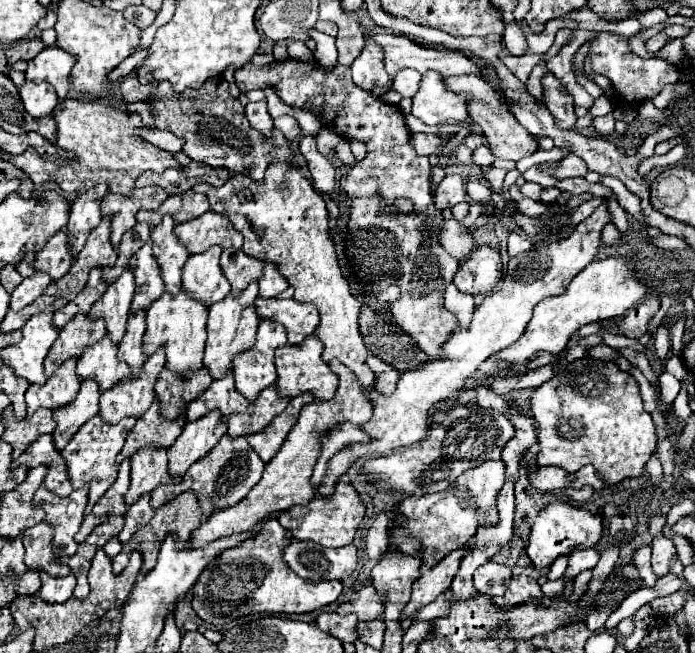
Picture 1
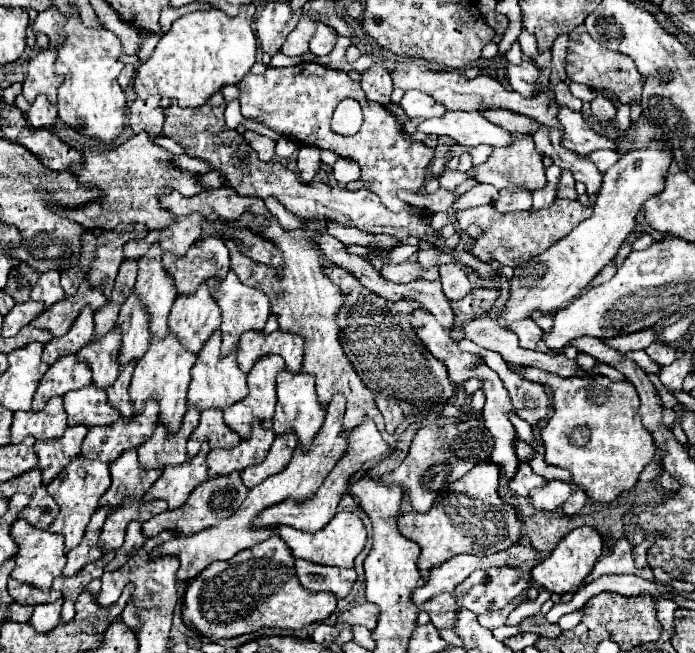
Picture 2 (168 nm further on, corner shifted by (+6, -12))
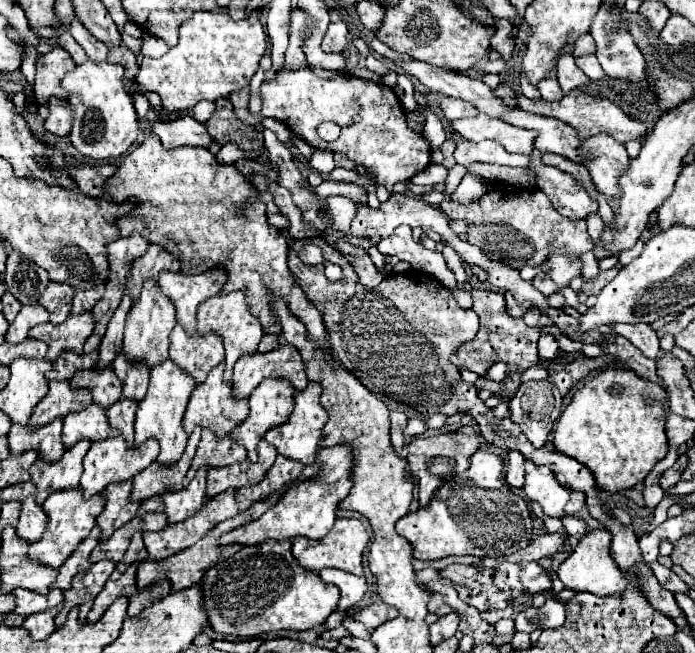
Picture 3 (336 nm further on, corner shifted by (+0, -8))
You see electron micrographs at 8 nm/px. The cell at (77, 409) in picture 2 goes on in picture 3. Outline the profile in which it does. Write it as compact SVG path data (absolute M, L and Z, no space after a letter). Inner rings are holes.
M89 404L89 408L83 408L81 412L69 412L63 420L63 444L65 448L73 446L77 440L87 438L91 442L103 440L109 436L115 436L117 430L109 424L105 416L105 408L99 404Z

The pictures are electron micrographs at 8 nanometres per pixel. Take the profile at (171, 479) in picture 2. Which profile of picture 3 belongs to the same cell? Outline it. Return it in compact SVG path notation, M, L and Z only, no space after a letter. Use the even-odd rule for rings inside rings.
M201 468L201 472L197 472L197 476L189 482L187 488L143 500L137 514L143 516L145 512L165 512L169 522L185 520L187 516L195 514L205 502L205 476L207 468Z

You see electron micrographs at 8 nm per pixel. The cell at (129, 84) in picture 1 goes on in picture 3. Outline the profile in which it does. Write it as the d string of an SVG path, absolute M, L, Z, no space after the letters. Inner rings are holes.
M183 116L177 120L155 120L153 122L153 134L159 136L161 144L165 148L177 148L177 146L203 146L209 148L213 142L207 134L205 124L193 120L191 116Z

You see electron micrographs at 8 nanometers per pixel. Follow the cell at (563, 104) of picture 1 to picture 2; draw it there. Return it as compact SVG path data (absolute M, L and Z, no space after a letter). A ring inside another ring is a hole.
M559 108L559 122L563 124L563 140L561 144L575 152L579 158L589 158L595 150L617 150L615 142L607 136L597 134L579 112L569 108Z

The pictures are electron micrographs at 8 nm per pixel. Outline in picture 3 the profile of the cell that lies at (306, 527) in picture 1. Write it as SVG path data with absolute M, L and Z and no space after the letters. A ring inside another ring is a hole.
M337 518L333 530L321 540L309 540L305 536L293 538L293 556L305 570L317 572L321 568L339 568L351 574L363 574L363 552L369 546L371 536L367 526L359 518Z

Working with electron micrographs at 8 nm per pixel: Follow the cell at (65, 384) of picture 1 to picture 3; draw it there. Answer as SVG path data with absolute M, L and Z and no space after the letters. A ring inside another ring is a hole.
M53 420L45 424L45 428L29 428L27 424L21 428L21 424L13 424L9 432L11 454L21 454L31 448L49 462L59 460L65 452L65 444L61 442L61 420Z

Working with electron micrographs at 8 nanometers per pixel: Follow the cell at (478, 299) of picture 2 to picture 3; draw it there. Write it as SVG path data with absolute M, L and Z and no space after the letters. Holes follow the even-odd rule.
M473 290L473 312L479 314L481 320L481 328L477 332L477 336L471 342L465 342L459 346L459 350L451 356L451 360L455 362L457 368L467 368L477 372L479 376L485 376L485 368L487 364L493 362L507 362L511 376L505 382L505 388L501 394L501 398L509 398L515 394L515 390L519 388L519 376L523 370L531 368L537 362L537 338L541 334L539 328L531 328L527 326L523 320L511 318L505 310L505 296L501 292L489 292L489 290Z

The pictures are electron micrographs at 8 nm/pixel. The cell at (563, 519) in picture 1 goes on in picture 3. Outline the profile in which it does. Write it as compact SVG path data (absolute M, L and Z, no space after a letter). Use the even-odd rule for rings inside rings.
M599 528L581 536L579 544L573 548L569 558L559 564L557 578L565 584L565 588L575 592L591 592L595 596L611 596L611 594L623 592L625 576L609 554L609 532L605 528Z

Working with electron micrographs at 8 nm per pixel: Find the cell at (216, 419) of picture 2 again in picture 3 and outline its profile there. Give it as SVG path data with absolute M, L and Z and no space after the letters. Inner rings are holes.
M203 432L201 442L197 446L197 454L193 458L193 464L185 476L185 486L191 482L191 478L195 476L197 468L201 466L227 466L233 462L241 462L247 458L245 448L241 448L241 444L233 442L231 436L225 436L225 440L217 440L217 436L213 436L213 432Z

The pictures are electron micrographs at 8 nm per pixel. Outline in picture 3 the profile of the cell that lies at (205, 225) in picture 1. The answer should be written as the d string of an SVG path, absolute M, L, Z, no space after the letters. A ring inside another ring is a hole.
M211 268L209 272L201 272L201 274L185 274L185 272L161 272L159 276L159 286L163 290L165 296L169 296L177 308L177 320L185 326L187 334L193 334L197 330L197 306L213 296L213 294L219 294L225 286L225 280L227 280L227 272L225 268Z

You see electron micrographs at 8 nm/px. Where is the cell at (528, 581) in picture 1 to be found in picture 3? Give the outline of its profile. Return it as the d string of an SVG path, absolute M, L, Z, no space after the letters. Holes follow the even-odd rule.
M505 608L505 610L489 610L489 612L483 612L481 616L483 616L483 620L487 620L489 624L495 624L495 622L501 620L501 618L513 616L513 608Z

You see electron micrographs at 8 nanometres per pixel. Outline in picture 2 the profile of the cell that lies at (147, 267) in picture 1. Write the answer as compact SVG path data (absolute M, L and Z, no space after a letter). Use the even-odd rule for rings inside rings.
M129 296L121 306L117 328L121 330L121 350L117 356L119 366L131 360L141 360L149 348L149 314L137 296Z

